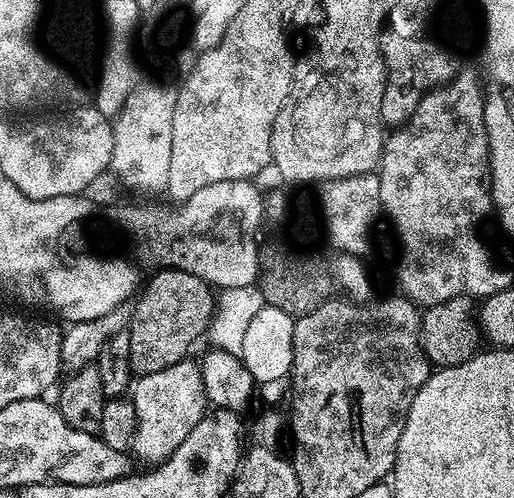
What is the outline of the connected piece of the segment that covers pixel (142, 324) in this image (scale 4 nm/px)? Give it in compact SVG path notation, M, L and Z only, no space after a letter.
M158 270L147 279L135 302L126 329L130 336L130 368L133 375L141 376L189 357L188 349L205 337L214 309L214 294L207 282L190 272Z

